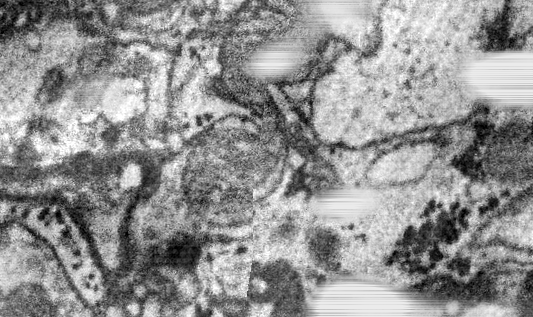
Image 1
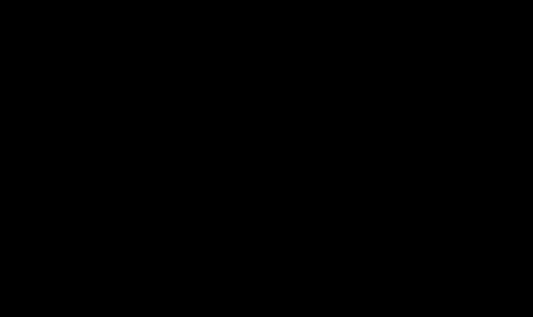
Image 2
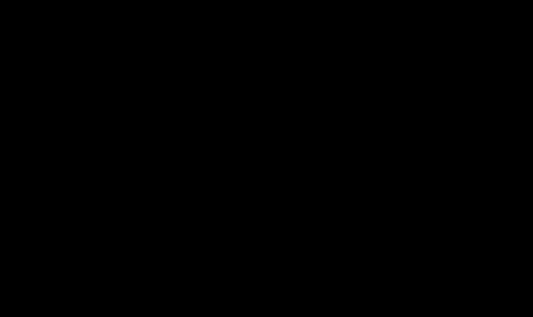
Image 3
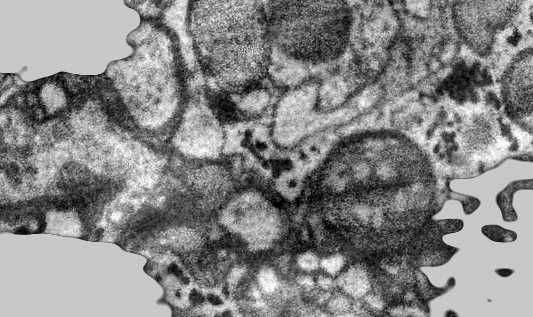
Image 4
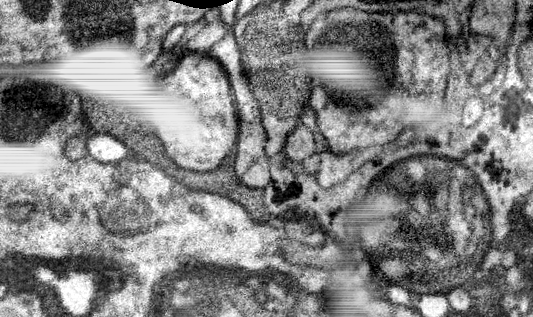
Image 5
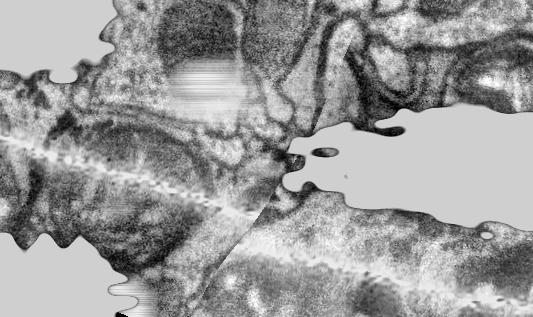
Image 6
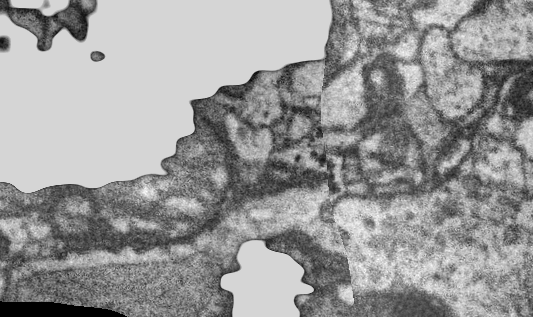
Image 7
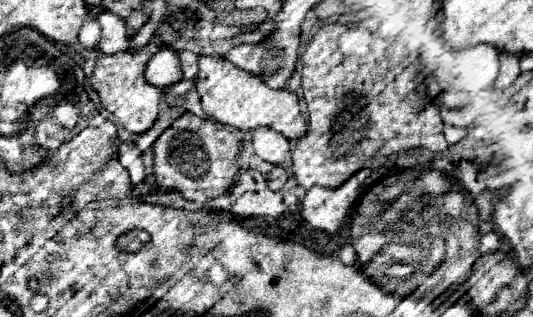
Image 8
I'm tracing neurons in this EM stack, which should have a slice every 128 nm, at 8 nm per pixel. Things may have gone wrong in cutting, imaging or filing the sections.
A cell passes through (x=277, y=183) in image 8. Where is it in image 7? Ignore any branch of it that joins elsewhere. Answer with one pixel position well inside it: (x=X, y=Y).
(x=300, y=124)

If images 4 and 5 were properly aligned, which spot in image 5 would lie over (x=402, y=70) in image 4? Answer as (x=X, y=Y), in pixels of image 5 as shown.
(x=450, y=100)

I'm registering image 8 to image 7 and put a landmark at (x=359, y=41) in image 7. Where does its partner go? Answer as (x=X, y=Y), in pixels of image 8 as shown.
(x=236, y=48)

